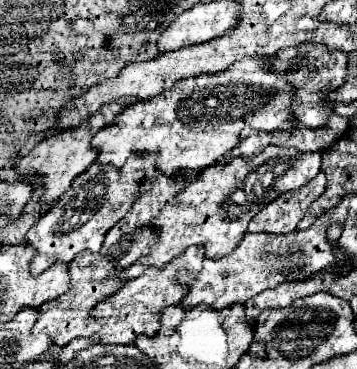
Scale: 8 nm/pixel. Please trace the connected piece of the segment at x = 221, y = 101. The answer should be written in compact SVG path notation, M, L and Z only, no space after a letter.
M245 57L245 59L237 61L233 67L229 67L227 71L221 71L221 73L209 73L209 75L199 75L199 77L189 77L189 79L177 83L177 87L173 87L171 91L165 91L165 93L161 93L161 95L157 95L157 97L149 99L149 101L139 101L139 103L127 105L127 107L123 109L123 113L117 117L117 121L115 121L113 125L101 129L101 131L93 137L93 145L99 149L99 157L97 157L97 161L99 161L99 163L113 163L115 167L123 167L123 163L127 161L127 157L129 157L131 153L137 153L137 151L155 151L155 153L159 153L159 157L157 157L157 169L163 171L165 175L171 175L171 173L177 171L177 169L193 169L193 171L201 171L201 169L213 165L217 159L221 159L225 153L229 153L229 151L239 143L239 131L241 131L243 125L249 125L249 127L253 127L253 129L261 129L261 131L289 131L289 129L293 127L293 123L295 123L295 111L293 111L293 95L295 95L295 87L289 83L287 77L289 77L289 75L285 75L285 73L281 75L281 71L275 71L273 65L265 61L265 57Z

